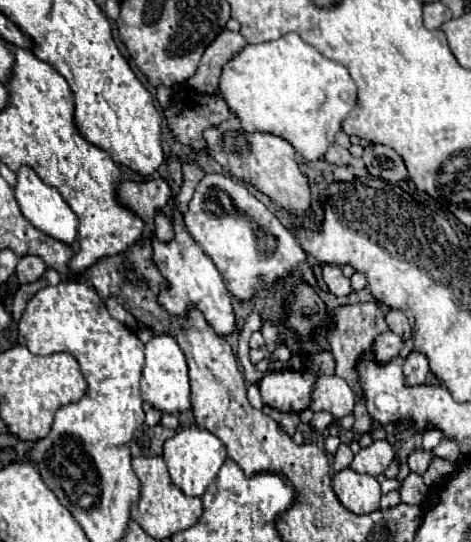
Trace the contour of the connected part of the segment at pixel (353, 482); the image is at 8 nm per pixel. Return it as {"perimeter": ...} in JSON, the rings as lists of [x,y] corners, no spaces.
{"perimeter":[[[346,468],[332,478],[332,488],[342,506],[354,514],[370,514],[380,506],[382,494],[374,476]]]}

